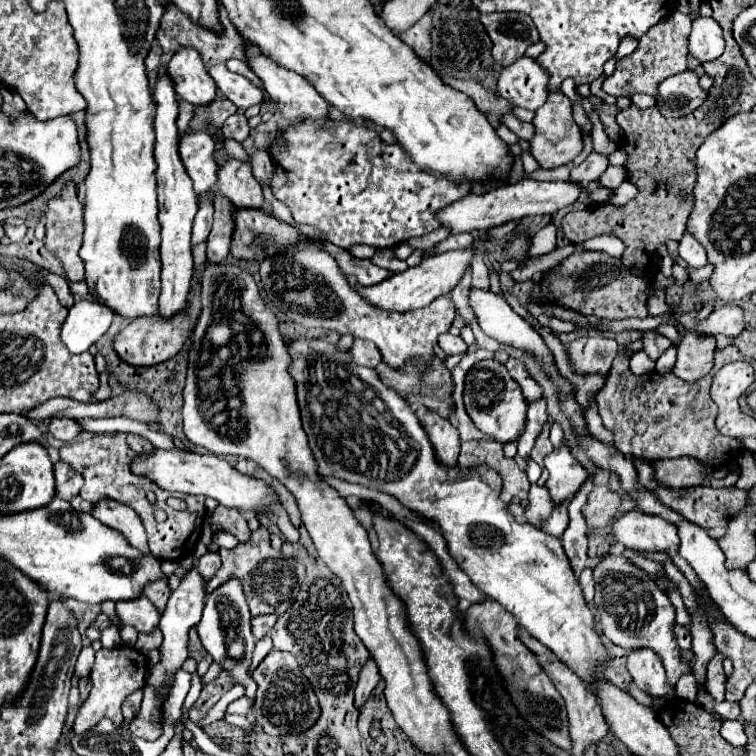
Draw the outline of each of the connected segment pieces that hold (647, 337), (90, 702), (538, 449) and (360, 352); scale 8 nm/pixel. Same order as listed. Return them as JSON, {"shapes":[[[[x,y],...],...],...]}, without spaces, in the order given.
{"shapes":[[[[653,331],[643,333],[643,351],[645,351],[653,361],[657,361],[657,359],[663,355],[663,351],[667,351],[669,347],[671,347],[671,341],[669,341],[667,337],[661,337],[661,335],[653,333]]],[[[123,645],[115,647],[115,649],[99,649],[95,655],[93,671],[91,671],[93,689],[89,693],[89,699],[79,709],[79,713],[73,721],[73,731],[75,733],[89,731],[89,727],[99,723],[101,717],[109,717],[109,719],[113,719],[113,723],[123,723],[121,705],[127,695],[131,695],[133,691],[137,691],[145,685],[145,675],[147,675],[147,659],[137,649],[123,647]]],[[[545,423],[539,437],[537,437],[537,441],[535,441],[535,445],[533,445],[531,459],[537,461],[543,467],[543,459],[545,459],[545,455],[549,455],[549,451],[553,451],[553,445],[549,441],[549,423]]],[[[355,339],[353,347],[351,347],[349,351],[351,351],[351,355],[353,355],[353,361],[355,361],[357,365],[363,365],[363,367],[377,367],[377,365],[383,361],[377,345],[371,343],[371,341]]]]}

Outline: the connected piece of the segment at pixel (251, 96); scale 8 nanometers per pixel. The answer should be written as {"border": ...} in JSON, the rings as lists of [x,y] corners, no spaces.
{"border":[[[215,65],[209,69],[209,75],[215,79],[217,89],[233,101],[237,107],[247,109],[251,105],[261,105],[265,99],[265,91],[257,85],[253,85],[249,79],[243,75],[231,73],[225,65]]]}

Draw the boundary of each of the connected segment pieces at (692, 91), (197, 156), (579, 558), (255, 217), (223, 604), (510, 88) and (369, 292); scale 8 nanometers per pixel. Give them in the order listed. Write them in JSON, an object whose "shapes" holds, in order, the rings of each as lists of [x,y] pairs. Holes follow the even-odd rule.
{"shapes":[[[[683,71],[667,77],[659,85],[655,107],[667,119],[685,117],[693,113],[707,99],[707,93],[699,87],[699,77],[693,71]]],[[[205,131],[185,135],[179,139],[179,157],[187,175],[193,181],[195,193],[209,191],[217,181],[217,163],[213,163],[213,139]]],[[[595,473],[585,479],[585,483],[581,485],[581,489],[573,495],[571,503],[569,503],[569,525],[561,537],[563,541],[563,549],[571,561],[571,567],[575,571],[575,575],[579,577],[579,573],[587,567],[587,523],[581,515],[581,507],[585,505],[587,501],[587,493],[591,493],[593,489],[593,477]]],[[[237,209],[235,223],[237,223],[237,231],[233,235],[231,255],[245,261],[265,259],[289,247],[289,243],[301,239],[295,227],[275,219],[265,209],[263,211]]],[[[231,577],[229,581],[225,581],[221,587],[217,587],[215,591],[211,591],[207,595],[203,619],[199,621],[197,631],[199,631],[199,637],[201,637],[203,647],[213,655],[213,661],[215,663],[221,663],[233,675],[235,683],[243,683],[247,687],[245,695],[253,699],[257,685],[253,683],[253,677],[247,675],[247,667],[251,663],[251,653],[253,653],[253,647],[255,647],[255,637],[251,633],[249,621],[251,621],[251,615],[249,615],[249,607],[247,607],[245,595],[243,595],[243,585],[241,585],[241,581],[237,577]],[[235,639],[243,639],[243,645],[245,645],[245,651],[243,651],[243,655],[239,659],[233,659],[229,655],[229,645]]],[[[521,57],[513,65],[501,71],[497,89],[499,89],[499,95],[509,103],[535,111],[545,103],[549,95],[547,81],[549,81],[549,75],[545,75],[545,71],[537,67],[535,59]]],[[[477,245],[465,247],[465,249],[455,249],[455,251],[445,251],[441,255],[433,255],[427,257],[425,261],[421,261],[417,267],[409,267],[403,273],[395,273],[389,279],[385,279],[385,283],[379,283],[377,287],[359,287],[361,295],[365,295],[365,299],[369,299],[375,307],[387,309],[387,311],[411,311],[411,309],[419,309],[429,305],[433,299],[447,295],[451,289],[455,289],[461,281],[461,277],[465,275],[465,271],[469,269],[473,255],[477,251]]]]}

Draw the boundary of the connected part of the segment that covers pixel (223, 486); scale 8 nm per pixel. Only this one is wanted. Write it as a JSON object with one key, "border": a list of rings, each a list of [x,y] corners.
{"border":[[[155,449],[147,455],[137,455],[131,461],[131,471],[135,475],[147,477],[161,489],[169,493],[185,493],[185,495],[205,495],[217,499],[221,505],[247,511],[249,515],[257,515],[257,511],[269,511],[273,503],[277,501],[277,495],[269,489],[269,485],[261,479],[241,475],[237,469],[233,469],[225,459],[219,459],[213,453],[199,455],[183,449]]]}

